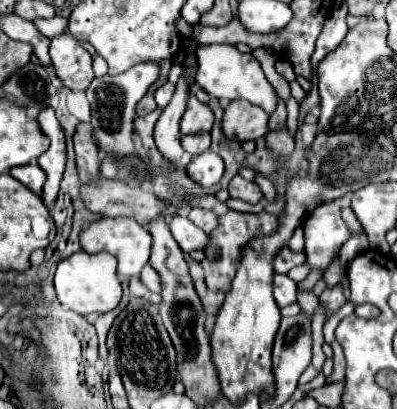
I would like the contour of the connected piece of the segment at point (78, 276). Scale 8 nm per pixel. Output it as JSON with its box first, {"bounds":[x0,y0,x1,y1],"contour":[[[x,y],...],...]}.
{"bounds":[55,250,121,316],"contour":[[[81,250],[69,258],[63,258],[55,274],[55,290],[57,290],[59,302],[81,316],[87,316],[91,312],[103,314],[113,310],[121,300],[121,284],[115,270],[117,270],[117,258],[109,256],[107,252],[87,254]]]}

